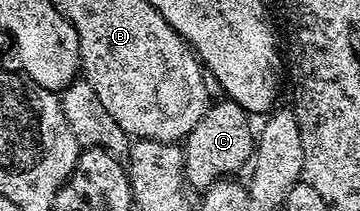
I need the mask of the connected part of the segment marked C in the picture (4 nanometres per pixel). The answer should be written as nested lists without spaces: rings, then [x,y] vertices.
[[[221,100],[207,108],[200,123],[196,123],[196,127],[192,127],[192,131],[184,138],[184,181],[187,186],[195,185],[198,191],[205,191],[219,179],[234,175],[242,164],[245,166],[251,160],[254,152],[256,137],[252,129],[250,133],[246,110],[232,100]]]

